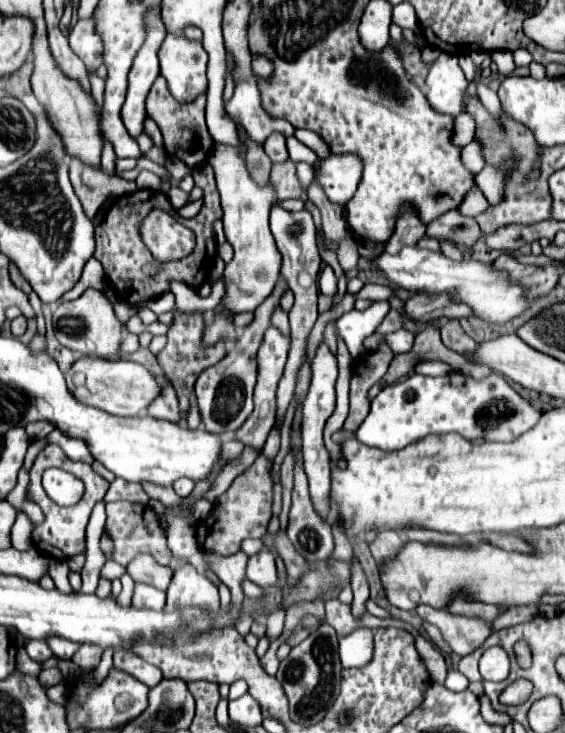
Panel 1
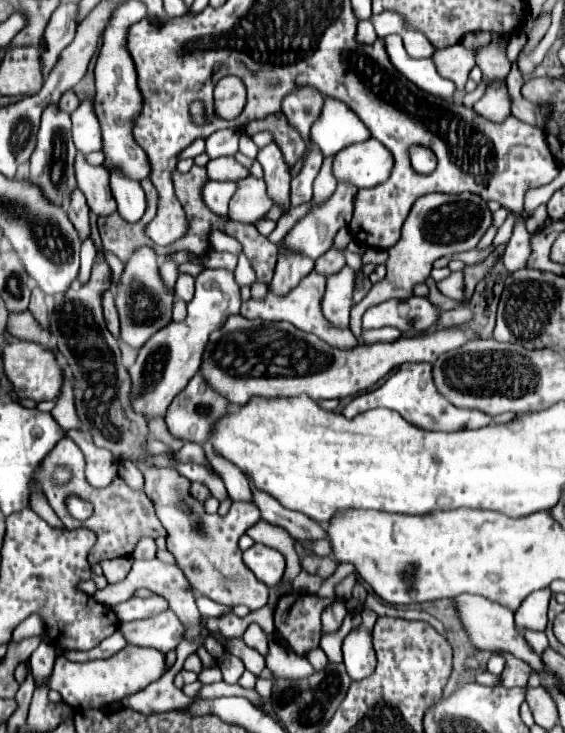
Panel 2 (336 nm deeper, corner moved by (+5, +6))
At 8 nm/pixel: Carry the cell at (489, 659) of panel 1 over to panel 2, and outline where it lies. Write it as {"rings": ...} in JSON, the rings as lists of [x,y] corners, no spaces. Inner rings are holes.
{"rings":[[[492,656],[490,660],[488,660],[488,664],[486,664],[486,670],[490,672],[490,674],[494,674],[494,676],[500,676],[502,672],[504,672],[504,668],[506,668],[506,658],[504,656]]]}

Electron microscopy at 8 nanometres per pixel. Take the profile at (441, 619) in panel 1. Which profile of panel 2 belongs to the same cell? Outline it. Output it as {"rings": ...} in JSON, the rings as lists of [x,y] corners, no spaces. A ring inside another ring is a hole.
{"rings":[[[460,594],[454,598],[454,606],[458,612],[458,618],[462,622],[462,628],[470,640],[470,644],[478,650],[488,650],[492,654],[500,654],[500,652],[508,652],[524,662],[528,662],[534,670],[542,668],[542,660],[530,650],[530,646],[526,644],[524,636],[516,630],[514,626],[514,612],[508,610],[506,606],[500,606],[498,602],[492,602],[484,596],[472,596],[472,594]]]}

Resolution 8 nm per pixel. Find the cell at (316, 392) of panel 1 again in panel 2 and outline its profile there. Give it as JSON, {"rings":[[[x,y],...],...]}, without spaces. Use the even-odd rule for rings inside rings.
{"rings":[[[344,266],[340,274],[334,274],[326,282],[326,294],[322,298],[322,314],[336,328],[348,328],[348,316],[352,308],[354,272]]]}

